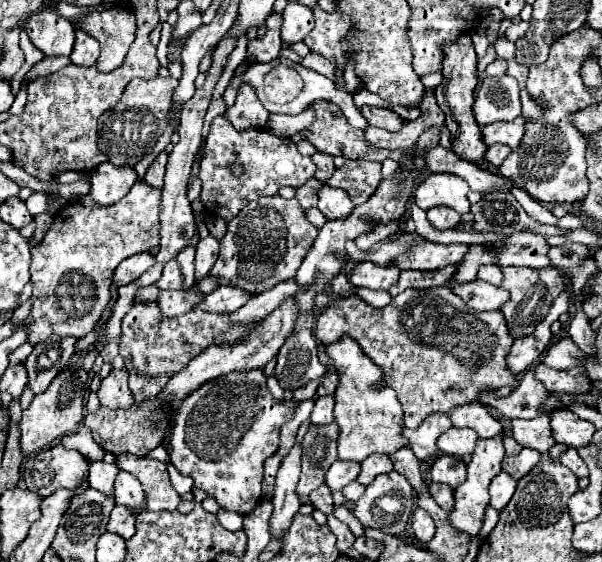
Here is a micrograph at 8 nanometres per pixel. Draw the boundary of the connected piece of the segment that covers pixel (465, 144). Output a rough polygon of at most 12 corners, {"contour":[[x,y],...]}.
{"contour":[[471,36],[445,46],[435,88],[451,150],[481,164],[489,146],[471,114],[477,56]]}

